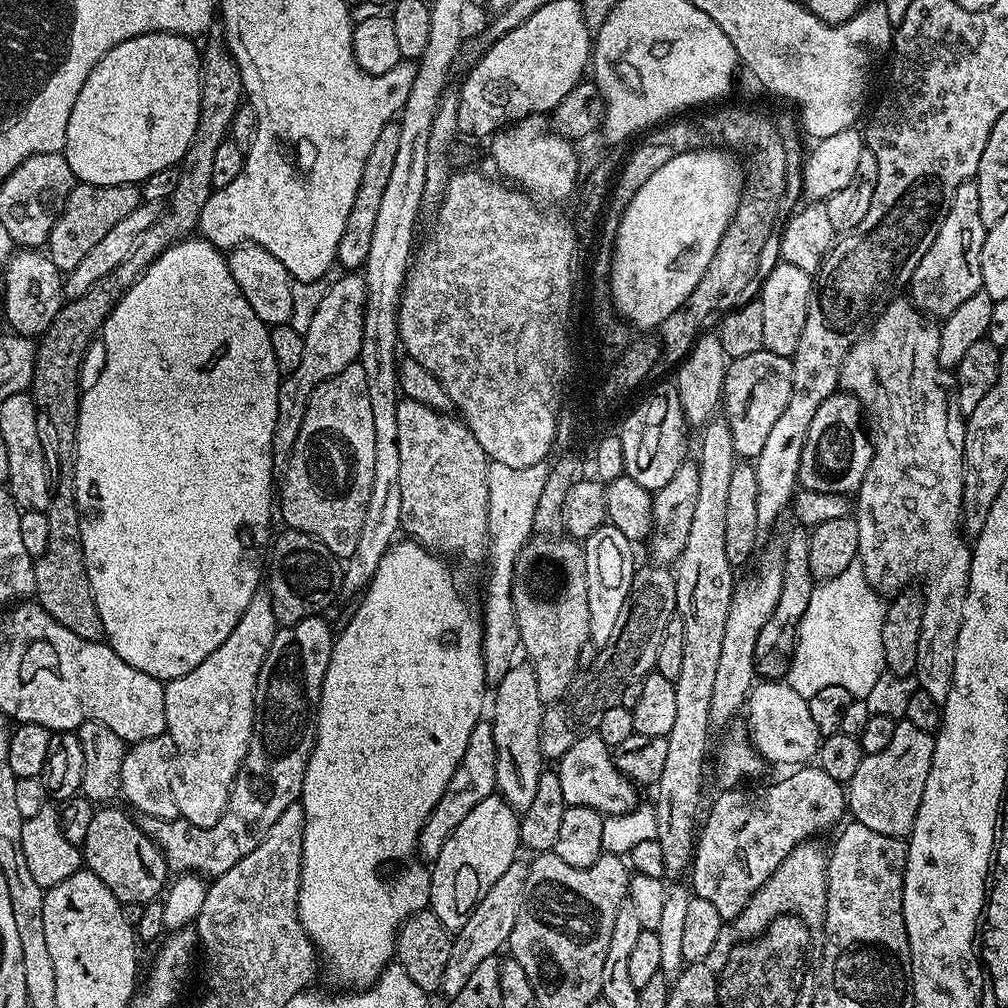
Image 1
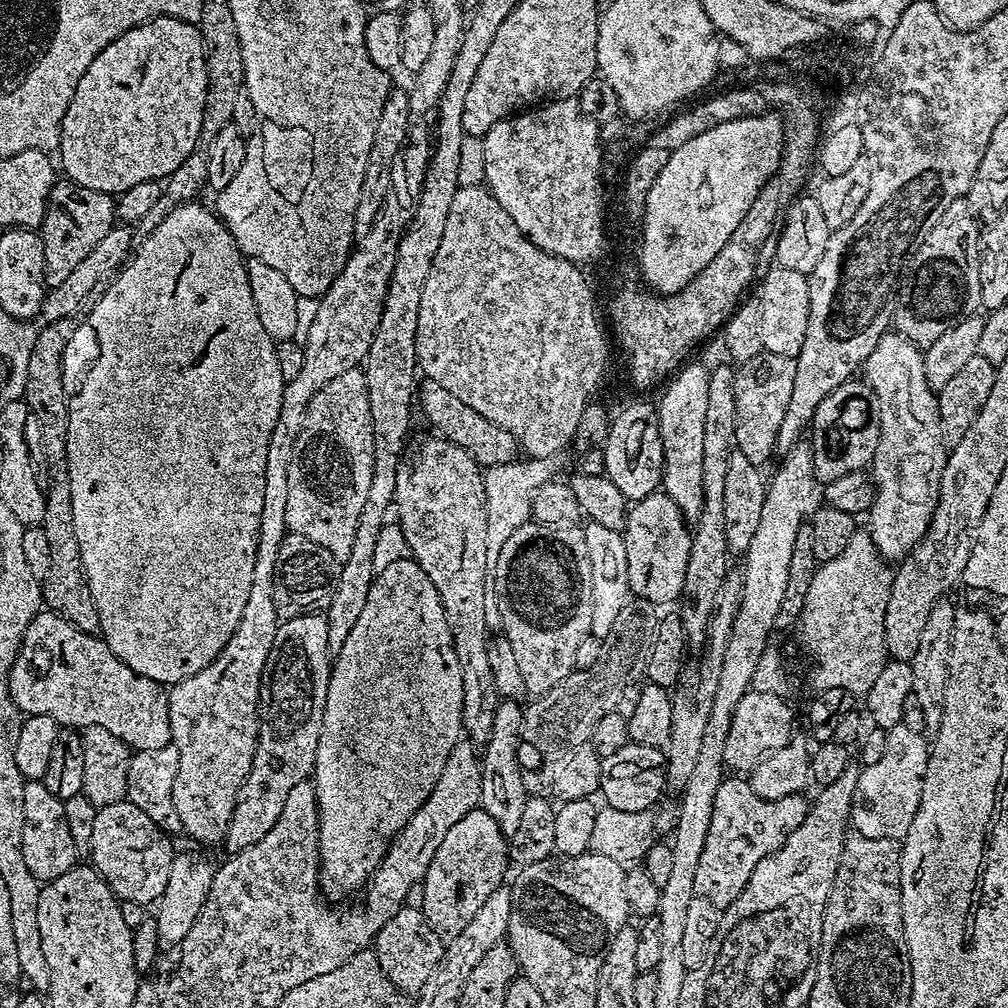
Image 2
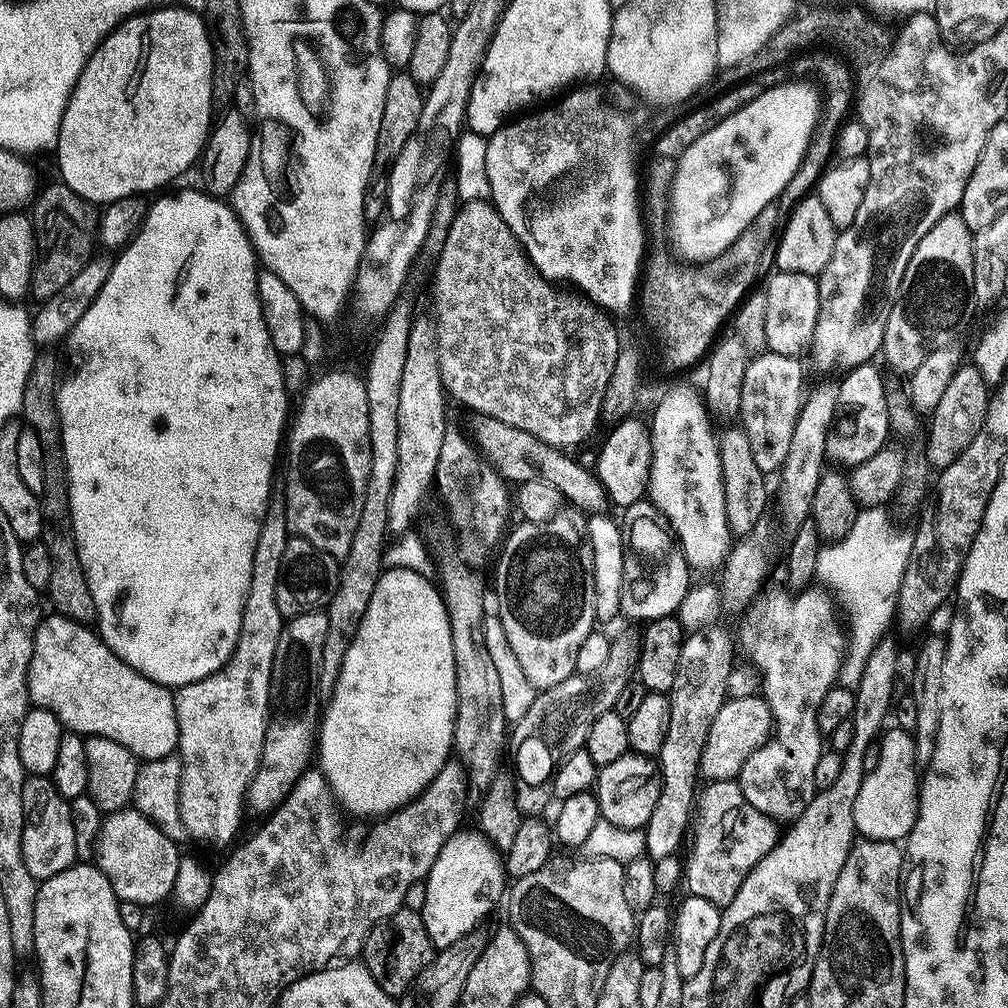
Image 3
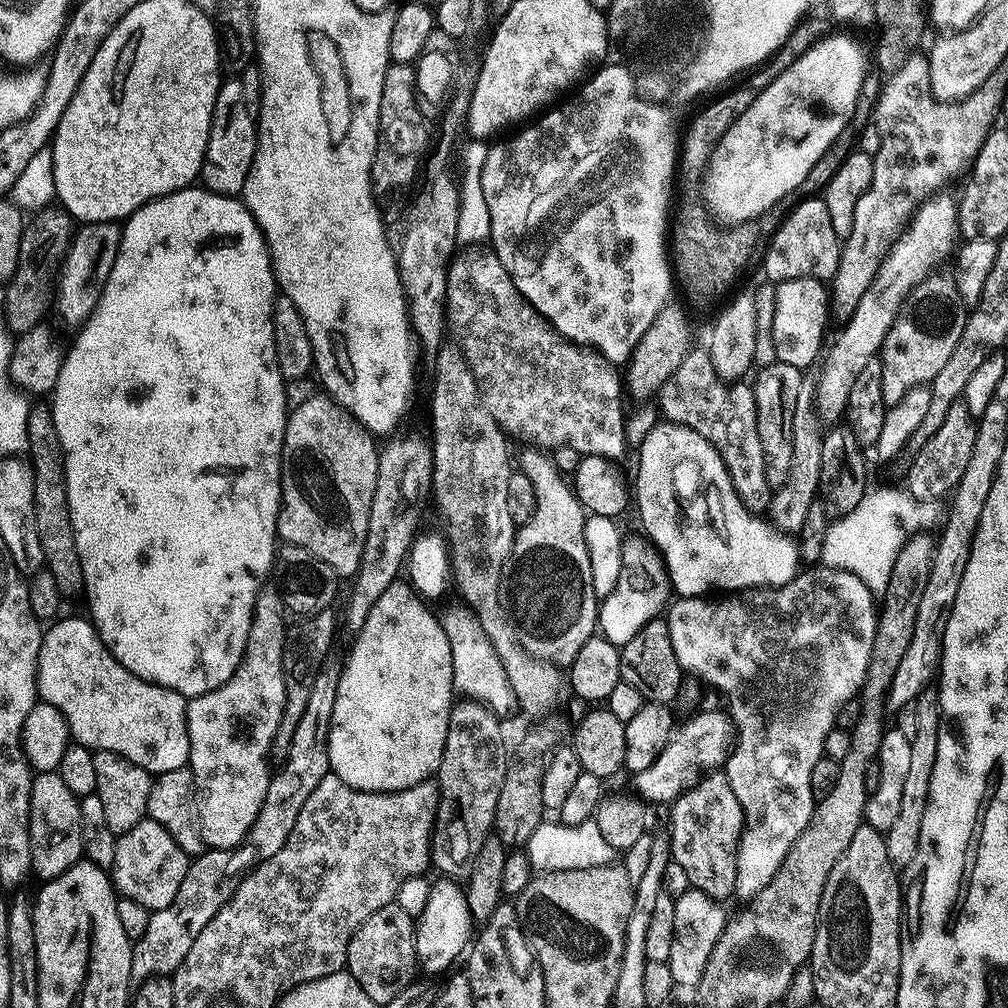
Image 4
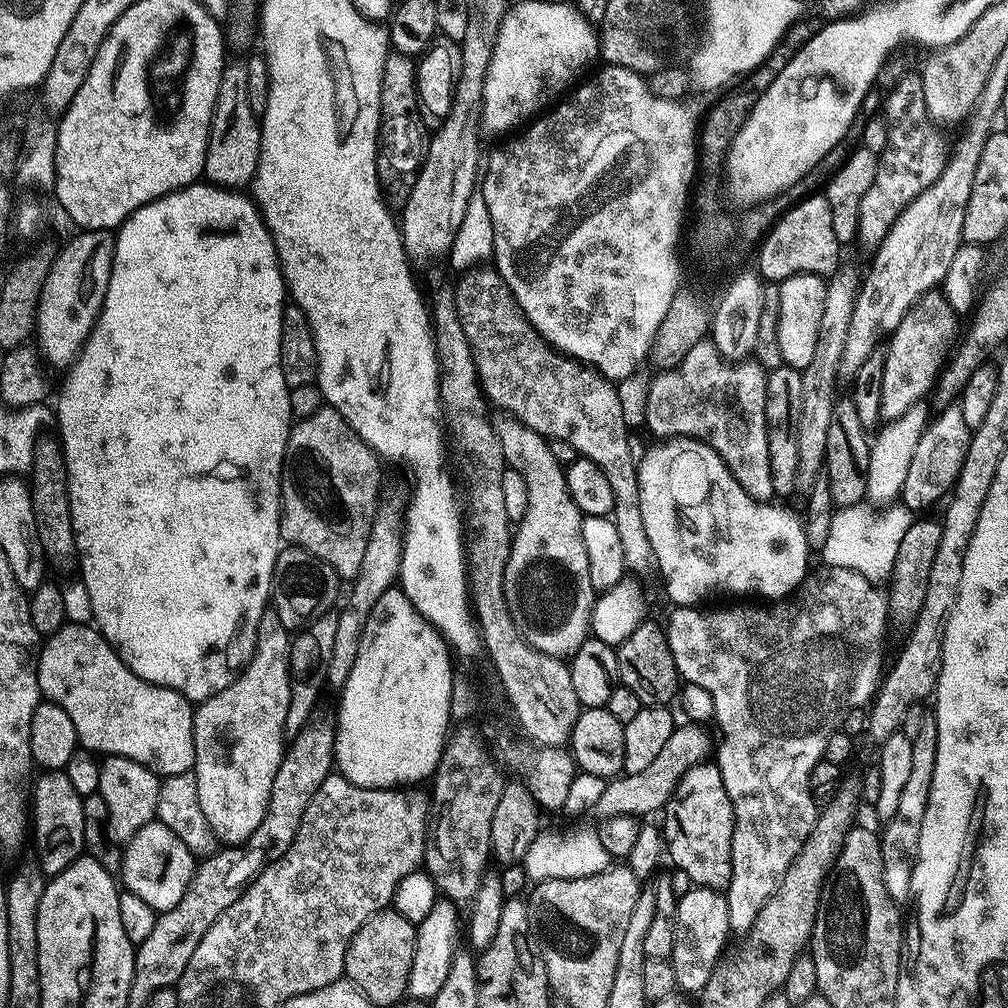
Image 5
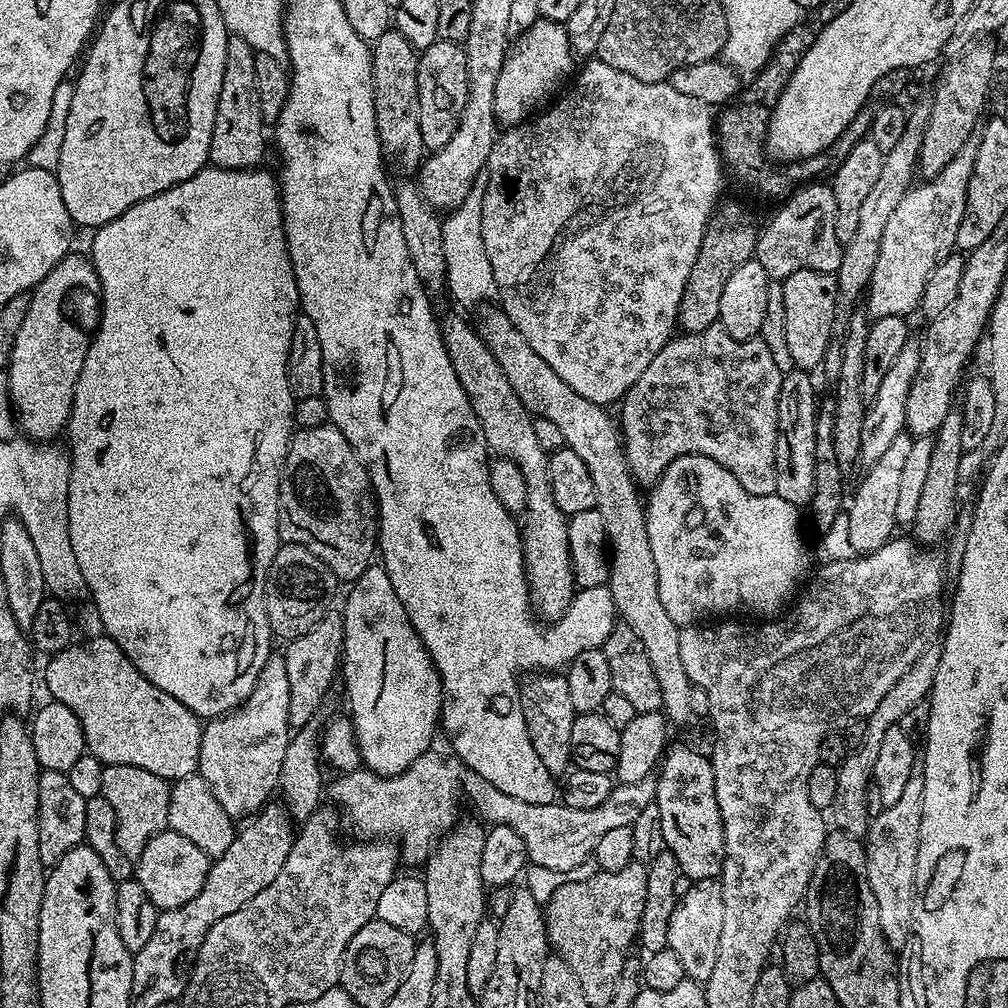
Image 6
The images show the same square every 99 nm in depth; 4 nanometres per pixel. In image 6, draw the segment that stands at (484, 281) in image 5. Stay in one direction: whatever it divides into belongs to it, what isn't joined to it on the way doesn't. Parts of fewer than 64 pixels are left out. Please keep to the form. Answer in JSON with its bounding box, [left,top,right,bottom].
[478,306,694,725]

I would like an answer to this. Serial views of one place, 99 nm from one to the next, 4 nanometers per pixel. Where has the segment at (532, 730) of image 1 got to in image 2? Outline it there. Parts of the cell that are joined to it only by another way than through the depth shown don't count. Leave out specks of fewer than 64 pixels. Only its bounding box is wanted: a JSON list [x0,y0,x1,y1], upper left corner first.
[479,699,530,838]

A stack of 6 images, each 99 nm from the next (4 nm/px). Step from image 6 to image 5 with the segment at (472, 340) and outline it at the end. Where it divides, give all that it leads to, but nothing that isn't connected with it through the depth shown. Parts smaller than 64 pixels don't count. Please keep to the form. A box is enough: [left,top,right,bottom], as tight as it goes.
[491,414,598,658]

